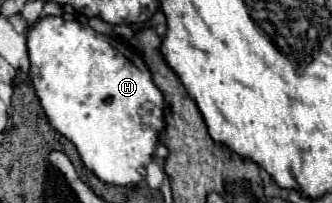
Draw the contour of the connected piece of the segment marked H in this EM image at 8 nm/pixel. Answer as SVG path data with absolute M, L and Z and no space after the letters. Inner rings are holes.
M65 17L39 19L35 27L27 29L27 47L33 87L45 109L45 115L51 127L77 147L85 167L107 185L137 187L139 183L143 183L139 169L147 167L153 161L155 147L165 129L163 93L155 87L153 75L147 69L145 61L131 47L125 49L123 43L93 31L89 25L83 25L77 19Z

